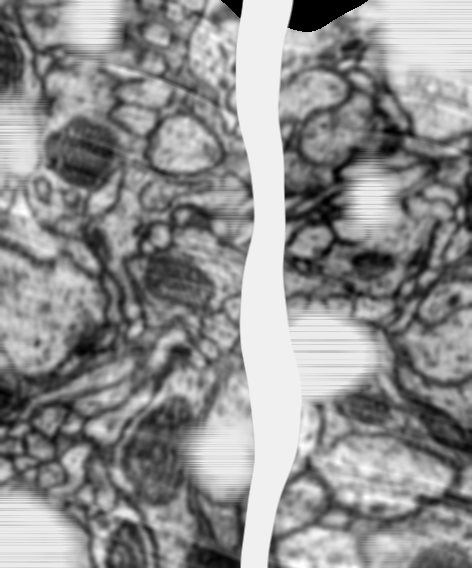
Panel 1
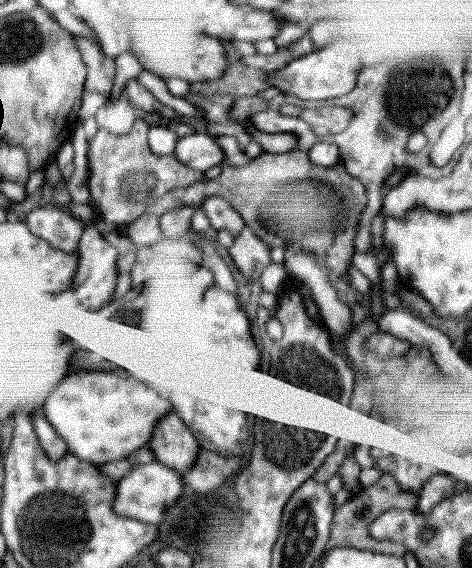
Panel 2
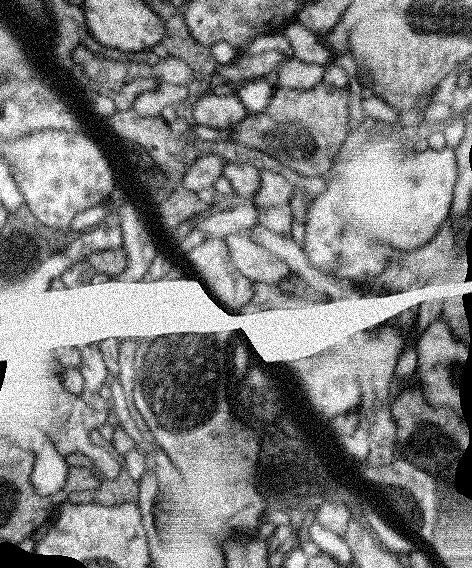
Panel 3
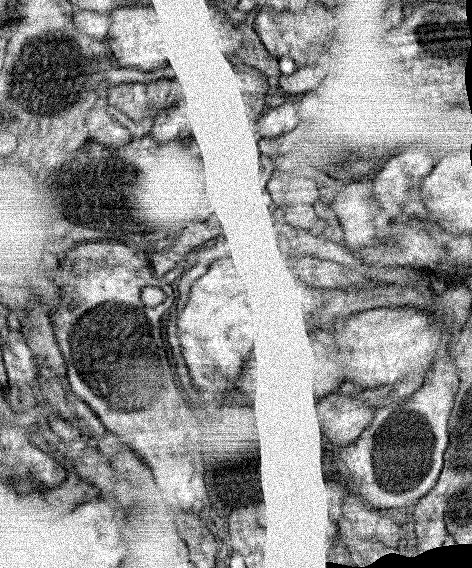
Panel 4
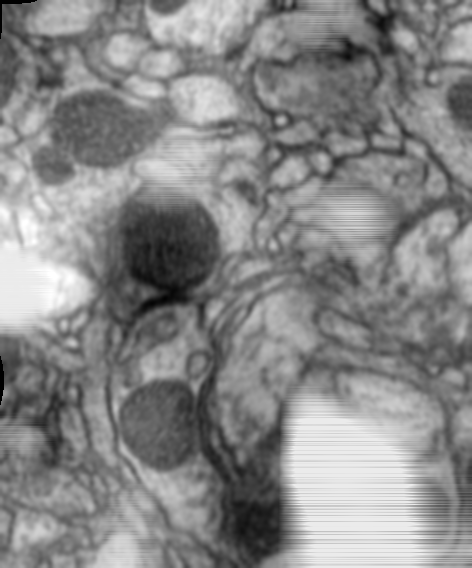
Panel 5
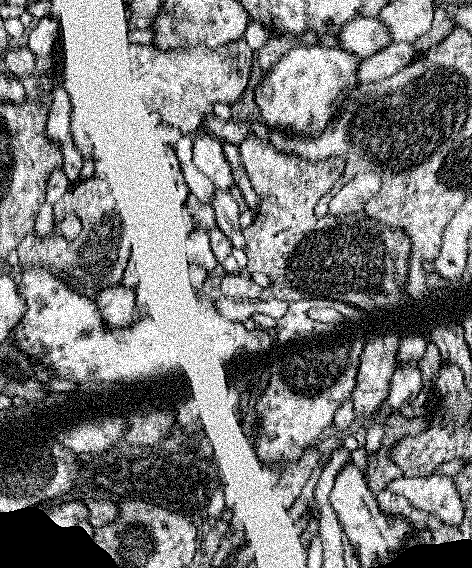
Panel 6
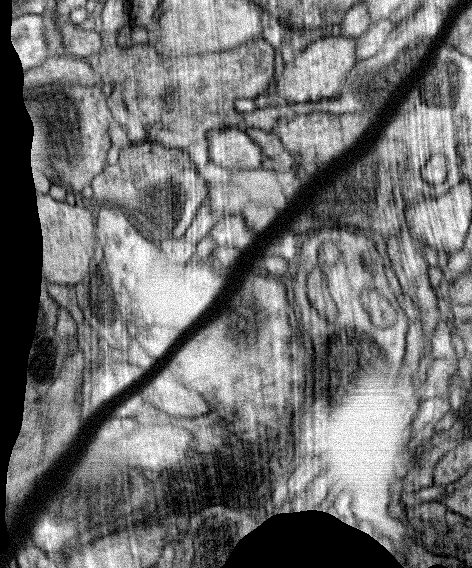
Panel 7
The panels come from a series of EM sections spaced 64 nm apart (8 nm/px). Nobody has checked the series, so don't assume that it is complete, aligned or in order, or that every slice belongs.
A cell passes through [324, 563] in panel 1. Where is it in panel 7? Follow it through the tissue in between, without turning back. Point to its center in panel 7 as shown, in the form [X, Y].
[152, 448]

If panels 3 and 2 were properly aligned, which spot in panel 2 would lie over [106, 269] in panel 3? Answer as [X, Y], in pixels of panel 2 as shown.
[396, 352]

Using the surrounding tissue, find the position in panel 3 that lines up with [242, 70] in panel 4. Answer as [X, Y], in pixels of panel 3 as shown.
[171, 62]

